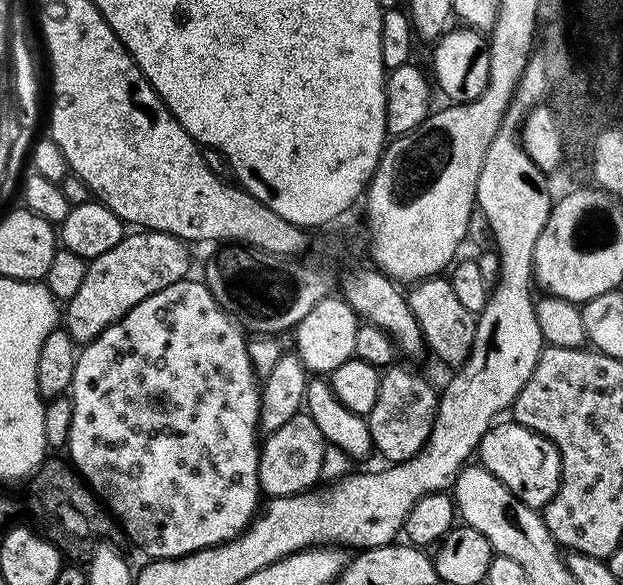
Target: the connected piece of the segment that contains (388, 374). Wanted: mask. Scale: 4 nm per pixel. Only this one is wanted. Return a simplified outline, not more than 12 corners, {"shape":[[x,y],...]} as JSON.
{"shape":[[401,363],[380,374],[366,418],[385,462],[426,443],[437,390]]}

